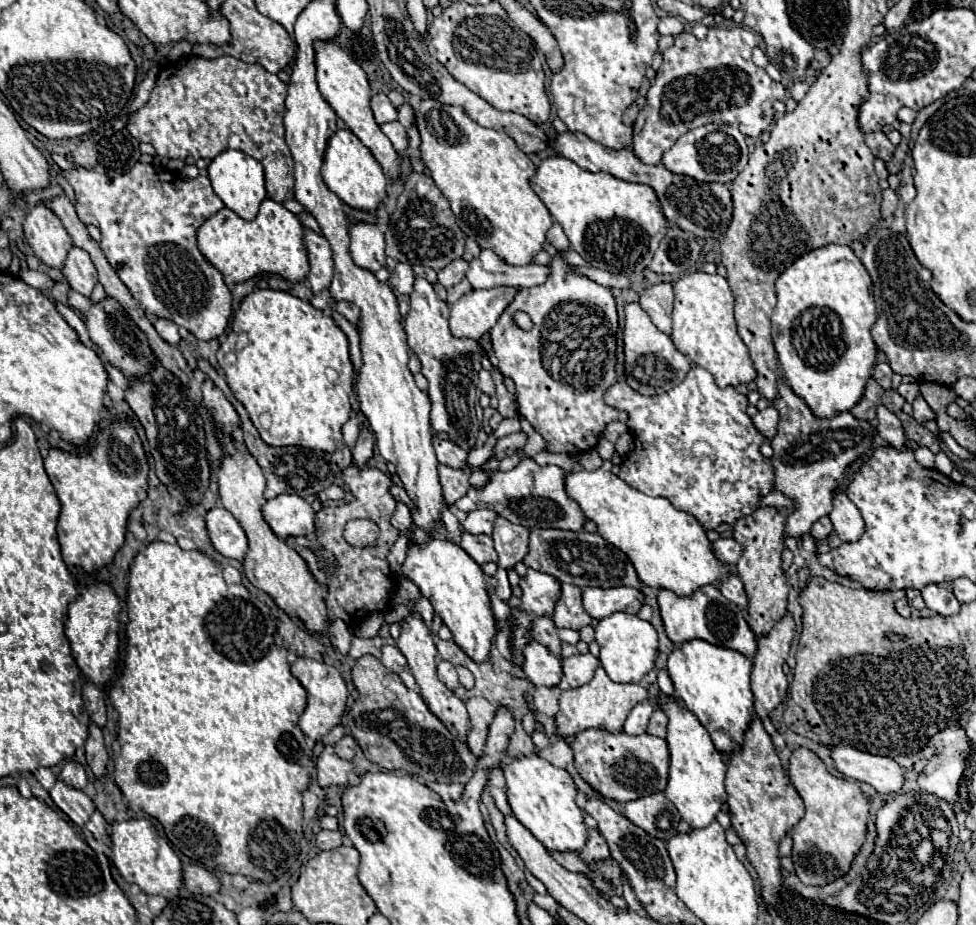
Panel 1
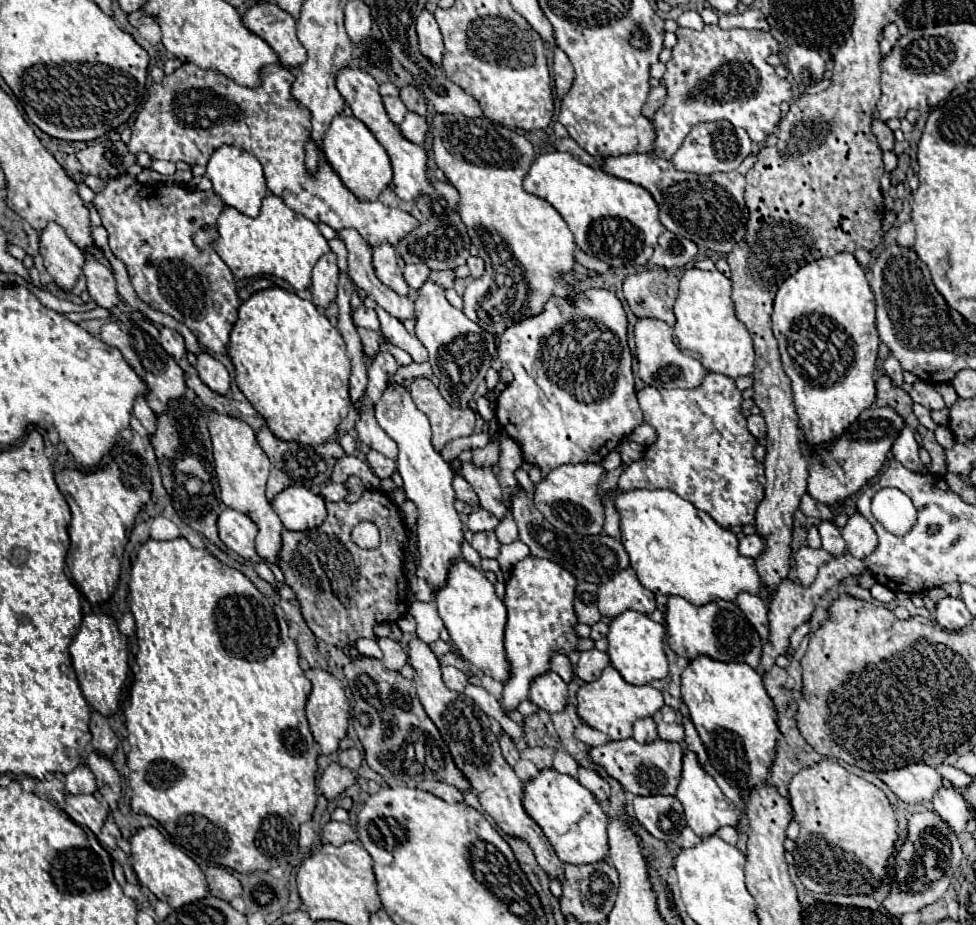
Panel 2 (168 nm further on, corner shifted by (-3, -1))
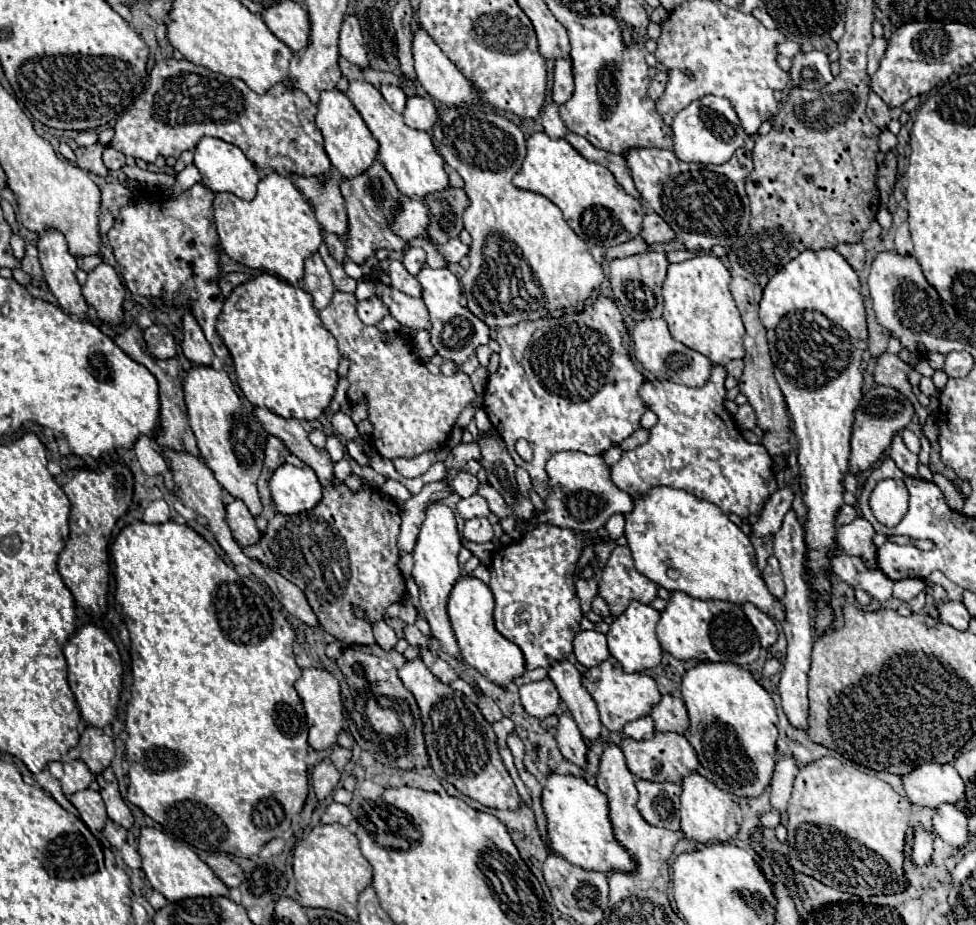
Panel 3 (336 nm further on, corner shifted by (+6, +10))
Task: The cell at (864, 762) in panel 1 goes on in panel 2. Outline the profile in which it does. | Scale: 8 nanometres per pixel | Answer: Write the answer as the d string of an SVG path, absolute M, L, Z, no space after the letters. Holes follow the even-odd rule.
M910 764L900 770L880 772L878 778L884 780L902 802L908 804L932 802L936 790L952 788L950 780L926 764Z

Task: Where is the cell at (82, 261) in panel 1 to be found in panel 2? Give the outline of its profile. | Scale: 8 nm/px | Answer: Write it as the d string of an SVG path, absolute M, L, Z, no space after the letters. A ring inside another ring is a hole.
M90 260L84 264L82 272L88 280L88 292L98 306L114 308L120 302L120 296L116 292L116 278L110 268L98 264L96 260Z

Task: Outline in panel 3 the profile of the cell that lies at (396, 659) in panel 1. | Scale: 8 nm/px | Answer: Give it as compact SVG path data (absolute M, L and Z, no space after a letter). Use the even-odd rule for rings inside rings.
M379 621L373 625L373 633L375 633L375 641L379 647L383 647L385 651L391 651L397 643L397 637L395 637L395 631L385 623L385 621Z

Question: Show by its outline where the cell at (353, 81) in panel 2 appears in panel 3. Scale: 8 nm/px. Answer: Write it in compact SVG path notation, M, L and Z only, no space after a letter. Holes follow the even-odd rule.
M349 81L347 97L355 105L355 109L361 113L361 117L367 123L373 137L379 141L379 163L393 177L399 193L403 193L407 197L411 197L411 195L425 197L427 193L441 191L441 189L449 187L447 173L443 167L443 157L435 151L431 137L423 131L407 127L403 123L403 117L399 113L395 113L393 109L389 109L389 105L385 105L385 99L371 83Z

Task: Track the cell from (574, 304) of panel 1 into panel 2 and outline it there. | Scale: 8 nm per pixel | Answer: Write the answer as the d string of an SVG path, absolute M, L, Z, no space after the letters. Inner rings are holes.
M586 290L578 296L574 296L574 302L568 302L566 298L550 298L544 312L528 318L520 324L510 326L502 336L500 336L500 344L498 344L498 360L502 362L504 368L508 368L514 374L514 380L506 386L506 390L498 396L496 400L496 422L500 424L498 430L502 434L506 434L508 438L512 438L514 442L520 444L522 448L522 458L524 462L530 462L534 466L540 468L542 476L546 476L546 466L548 468L558 468L562 464L578 464L578 462L602 462L620 442L622 438L626 438L636 426L644 424L642 418L642 410L638 406L636 400L636 388L634 388L634 374L632 374L632 356L630 356L630 348L628 348L628 320L626 320L626 312L622 308L622 302L618 300L618 296L610 290Z

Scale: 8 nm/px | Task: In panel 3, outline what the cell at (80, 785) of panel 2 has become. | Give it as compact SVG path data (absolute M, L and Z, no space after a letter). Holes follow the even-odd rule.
M81 759L65 761L63 769L65 769L65 775L61 777L61 789L63 789L65 797L87 789L89 783L95 779L95 775L89 771L89 767Z

